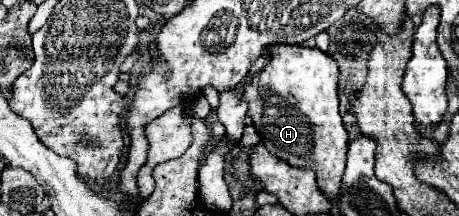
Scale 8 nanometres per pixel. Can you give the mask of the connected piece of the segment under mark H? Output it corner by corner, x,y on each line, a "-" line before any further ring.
277,44
267,46
265,52
271,54
271,62
243,82
243,100
249,104
247,116
251,116
263,146
273,156
291,166
313,168
319,190
329,200
335,200
341,188
343,152
349,146
349,134
339,114
337,62
329,54
309,46

